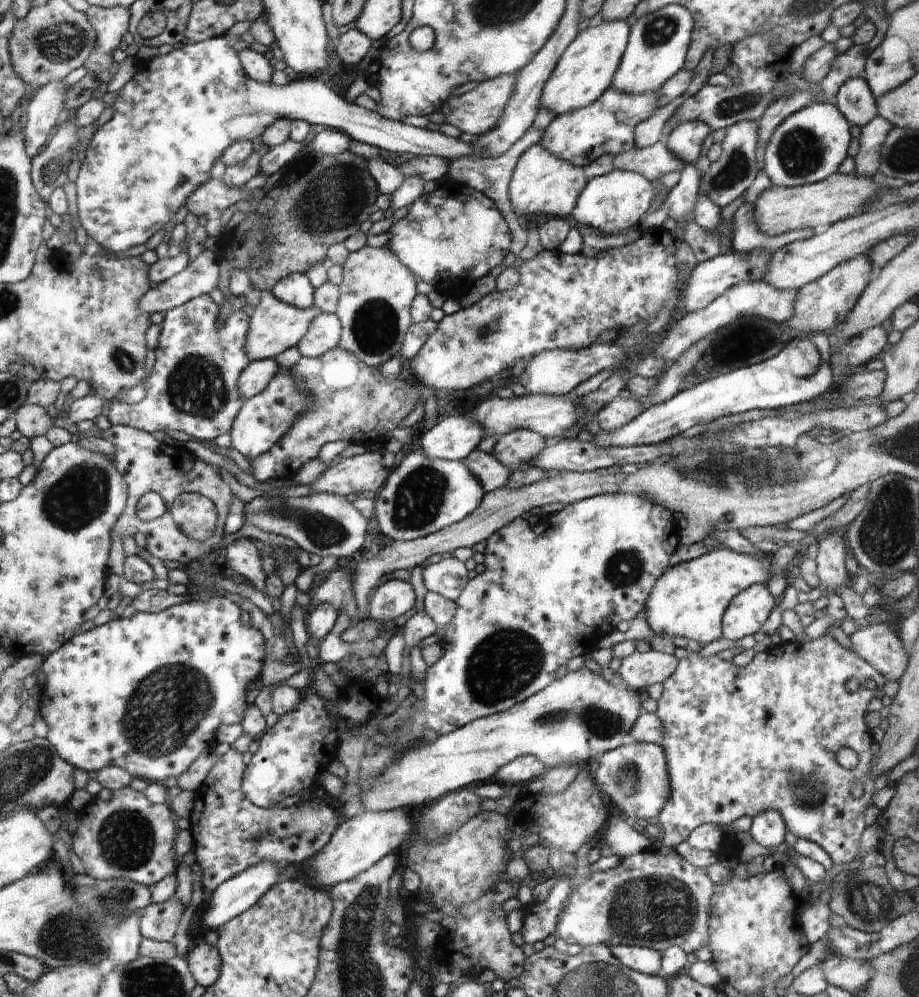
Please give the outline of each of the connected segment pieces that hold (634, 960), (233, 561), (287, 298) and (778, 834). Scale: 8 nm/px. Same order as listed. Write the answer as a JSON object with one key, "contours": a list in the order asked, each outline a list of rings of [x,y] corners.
{"contours":[[[[618,945],[611,951],[624,966],[650,976],[660,976],[661,952],[636,945]]],[[[240,539],[229,545],[226,550],[228,568],[238,576],[250,581],[253,586],[263,591],[268,577],[262,570],[261,557],[251,539]]],[[[292,273],[281,278],[274,285],[271,293],[286,304],[310,309],[313,306],[315,289],[304,273]]],[[[768,809],[757,814],[752,820],[752,826],[749,833],[751,838],[765,846],[766,848],[775,848],[782,844],[786,836],[787,828],[780,812],[774,809]]]]}

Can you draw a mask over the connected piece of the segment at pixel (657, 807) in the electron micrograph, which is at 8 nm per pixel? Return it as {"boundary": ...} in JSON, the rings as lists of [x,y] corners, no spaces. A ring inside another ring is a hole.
{"boundary":[[[628,740],[624,745],[620,745],[618,748],[605,752],[598,757],[598,762],[598,769],[592,773],[592,777],[600,792],[604,792],[604,794],[606,794],[623,813],[626,813],[628,817],[633,818],[636,816],[638,819],[642,818],[642,820],[649,822],[656,821],[662,807],[665,807],[670,786],[667,757],[661,745],[654,743],[638,743]]]}

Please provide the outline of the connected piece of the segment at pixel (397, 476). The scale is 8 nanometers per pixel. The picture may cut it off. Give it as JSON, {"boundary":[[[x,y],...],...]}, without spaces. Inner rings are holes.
{"boundary":[[[413,446],[406,455],[401,456],[397,466],[388,475],[386,484],[374,496],[375,511],[372,524],[380,530],[385,541],[413,541],[464,520],[478,508],[484,495],[481,484],[470,474],[463,461],[430,458],[423,450]]]}

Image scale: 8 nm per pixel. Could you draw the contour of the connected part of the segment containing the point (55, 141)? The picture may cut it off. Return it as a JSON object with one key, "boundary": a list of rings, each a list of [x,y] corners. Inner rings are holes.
{"boundary":[[[72,114],[67,122],[54,128],[44,151],[32,158],[32,181],[46,203],[54,190],[67,182],[66,171],[78,141],[77,129]]]}

